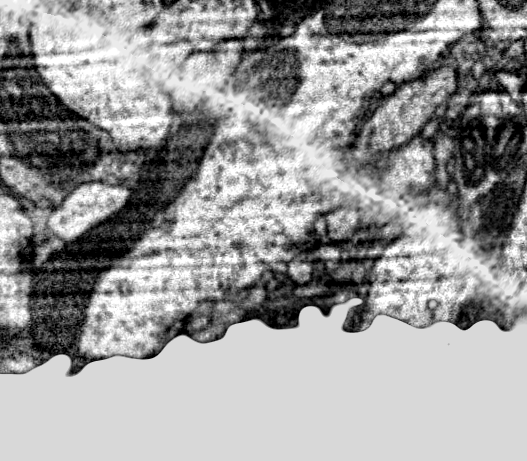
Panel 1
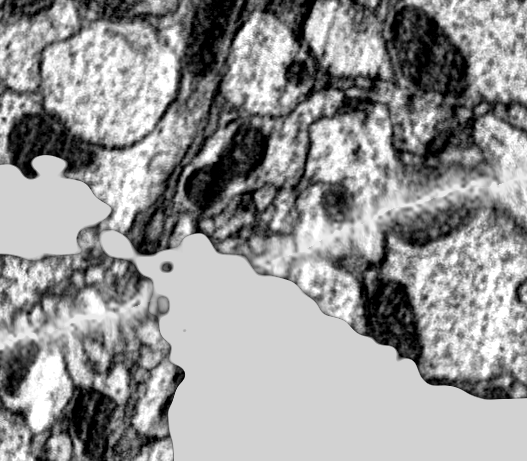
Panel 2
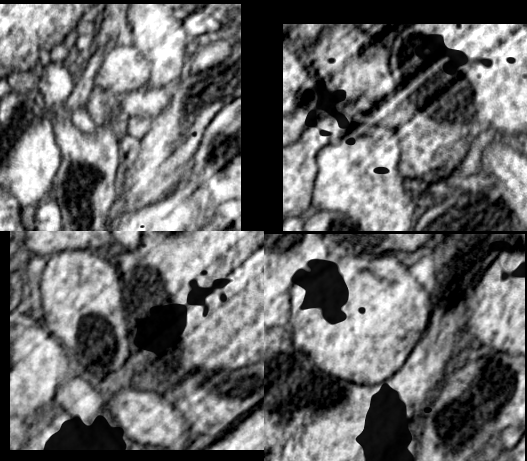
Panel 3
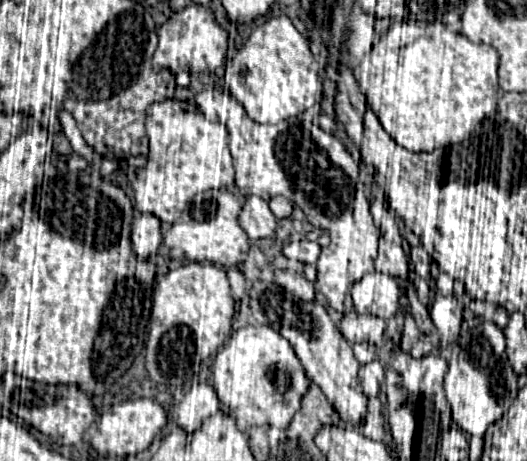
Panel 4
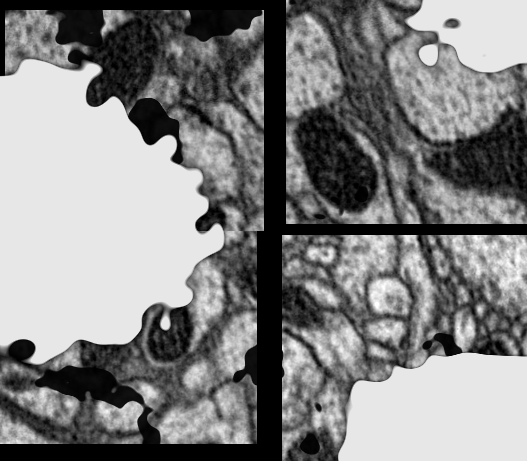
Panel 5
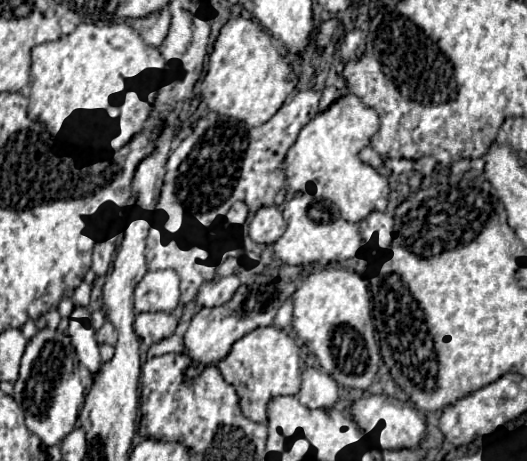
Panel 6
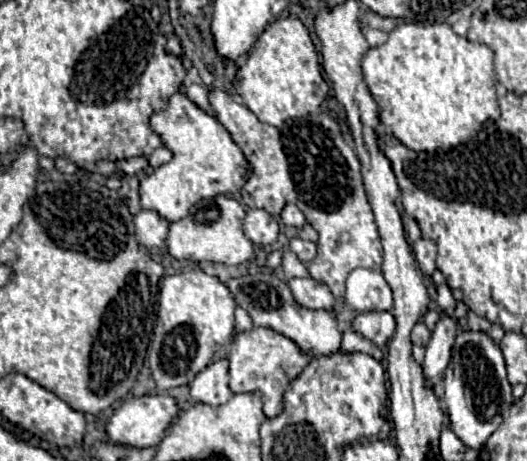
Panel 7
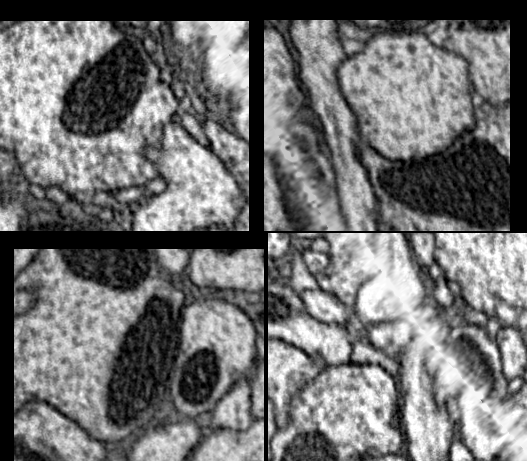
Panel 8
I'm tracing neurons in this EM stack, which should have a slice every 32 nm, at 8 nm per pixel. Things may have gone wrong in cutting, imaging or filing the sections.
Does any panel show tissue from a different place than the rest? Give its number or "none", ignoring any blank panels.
1

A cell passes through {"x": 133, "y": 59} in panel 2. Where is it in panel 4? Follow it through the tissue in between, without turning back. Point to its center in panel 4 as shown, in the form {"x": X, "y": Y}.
{"x": 430, "y": 89}

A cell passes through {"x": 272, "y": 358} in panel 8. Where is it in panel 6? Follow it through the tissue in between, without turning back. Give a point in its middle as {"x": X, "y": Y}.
{"x": 266, "y": 363}

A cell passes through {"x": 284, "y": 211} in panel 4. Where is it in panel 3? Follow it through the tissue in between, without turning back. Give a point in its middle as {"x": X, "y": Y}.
{"x": 509, "y": 436}

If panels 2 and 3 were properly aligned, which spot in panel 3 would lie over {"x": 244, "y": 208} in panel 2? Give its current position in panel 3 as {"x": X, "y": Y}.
{"x": 493, "y": 444}

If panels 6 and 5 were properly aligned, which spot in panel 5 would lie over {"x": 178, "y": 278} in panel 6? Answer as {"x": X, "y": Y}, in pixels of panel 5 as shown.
{"x": 366, "y": 282}

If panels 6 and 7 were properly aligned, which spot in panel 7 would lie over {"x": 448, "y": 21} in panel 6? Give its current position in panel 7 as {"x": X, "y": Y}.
{"x": 78, "y": 21}

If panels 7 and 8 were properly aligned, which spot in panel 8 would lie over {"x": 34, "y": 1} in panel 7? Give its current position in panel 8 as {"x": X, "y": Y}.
{"x": 26, "y": 31}

